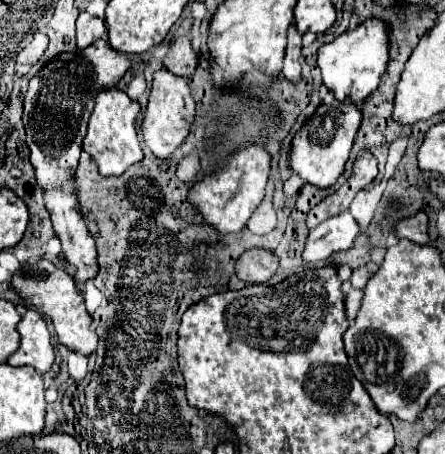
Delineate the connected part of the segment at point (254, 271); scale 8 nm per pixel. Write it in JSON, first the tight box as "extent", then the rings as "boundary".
{"extent":[235,247,279,283],"boundary":[[[253,247],[237,259],[235,271],[241,281],[267,283],[275,275],[277,267],[279,267],[279,259],[271,251]]]}

